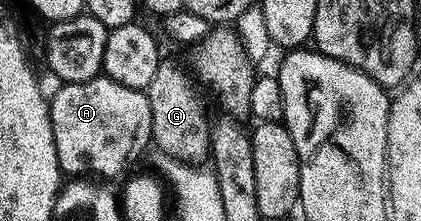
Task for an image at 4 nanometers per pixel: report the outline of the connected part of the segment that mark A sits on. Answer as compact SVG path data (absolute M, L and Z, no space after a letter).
M100 74L76 84L64 84L49 102L53 138L60 173L94 174L115 178L130 160L135 160L151 139L151 111L146 91L111 80Z

